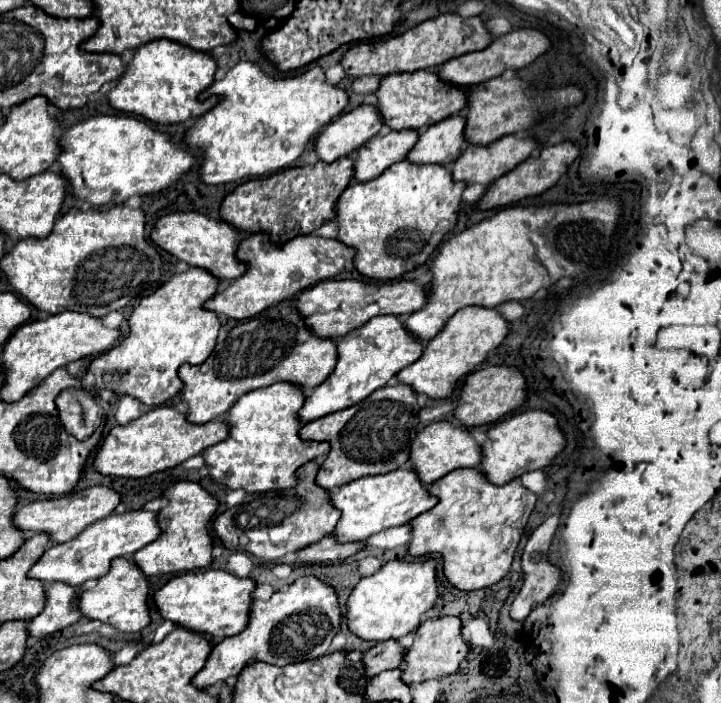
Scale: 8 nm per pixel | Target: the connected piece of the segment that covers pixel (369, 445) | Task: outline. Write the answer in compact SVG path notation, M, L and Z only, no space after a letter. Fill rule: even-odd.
M396 384L378 388L360 404L354 404L344 412L334 412L332 416L304 424L300 428L302 440L330 444L330 454L316 474L316 484L324 490L334 490L364 476L388 474L392 470L406 468L408 444L420 432L418 410L416 394L410 388L404 388L404 384Z

